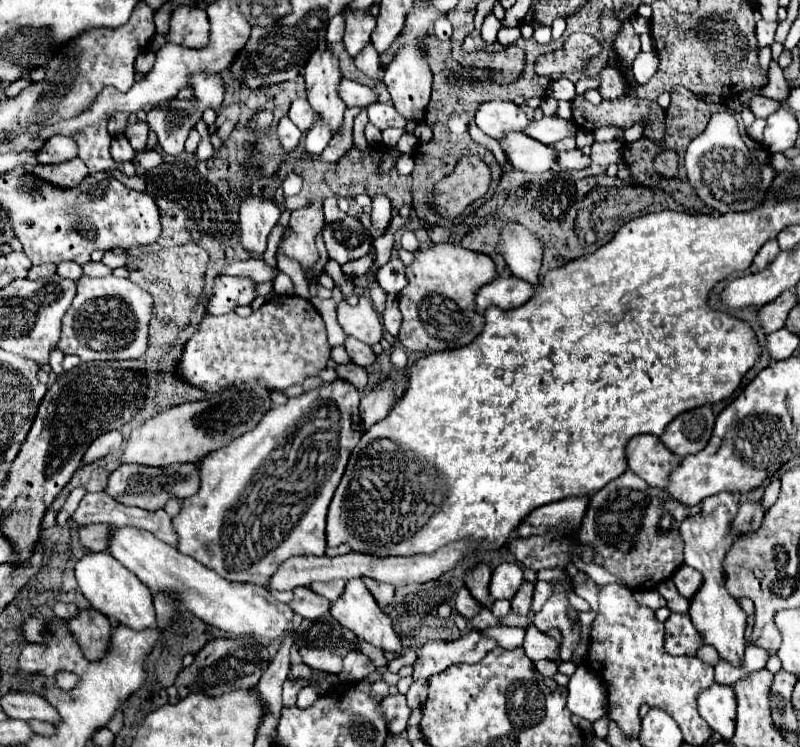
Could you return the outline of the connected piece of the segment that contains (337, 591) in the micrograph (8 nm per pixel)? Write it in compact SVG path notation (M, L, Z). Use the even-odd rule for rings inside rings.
M330 580L330 582L314 582L314 584L310 584L308 586L312 592L316 592L316 594L320 594L320 596L324 596L324 598L328 598L330 602L334 602L340 594L342 594L342 590L344 590L344 580Z

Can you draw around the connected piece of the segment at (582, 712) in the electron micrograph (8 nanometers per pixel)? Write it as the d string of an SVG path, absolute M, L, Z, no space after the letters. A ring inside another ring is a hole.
M578 666L568 684L568 710L590 722L596 722L606 714L604 682L588 666Z

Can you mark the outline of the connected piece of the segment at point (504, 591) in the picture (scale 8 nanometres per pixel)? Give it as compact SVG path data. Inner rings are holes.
M504 562L500 564L494 572L492 572L492 580L490 580L490 596L494 600L512 600L514 594L518 592L518 588L524 582L524 574L522 568L518 564L510 564Z

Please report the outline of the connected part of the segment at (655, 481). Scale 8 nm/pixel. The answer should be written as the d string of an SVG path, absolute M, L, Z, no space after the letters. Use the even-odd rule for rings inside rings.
M640 434L626 444L628 468L646 480L650 486L666 488L668 474L678 466L678 456L672 454L656 436Z

